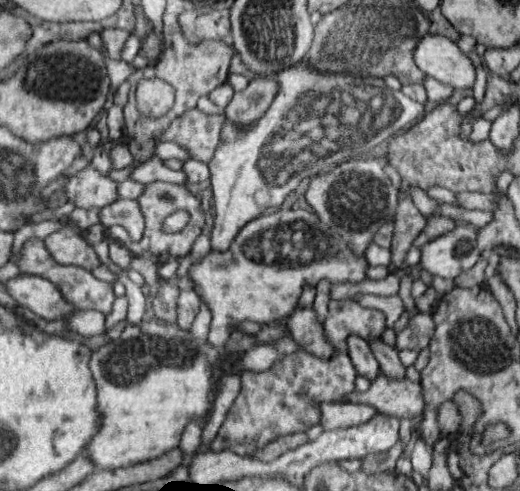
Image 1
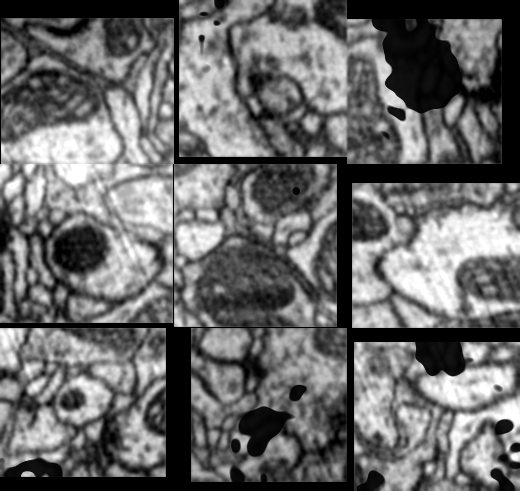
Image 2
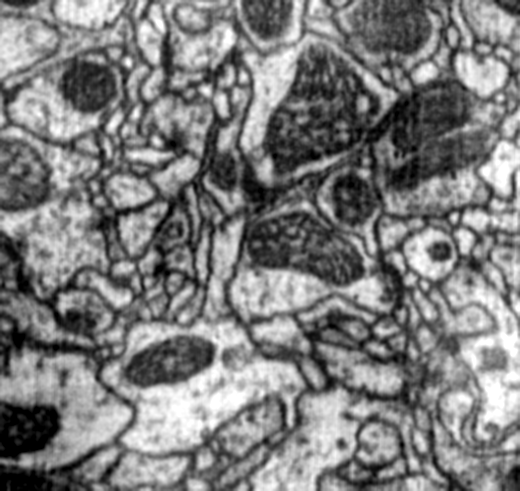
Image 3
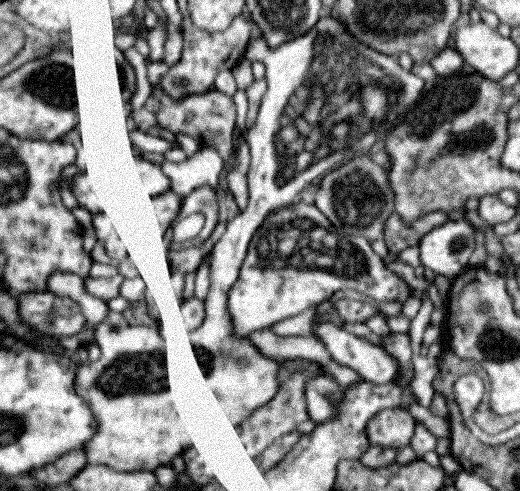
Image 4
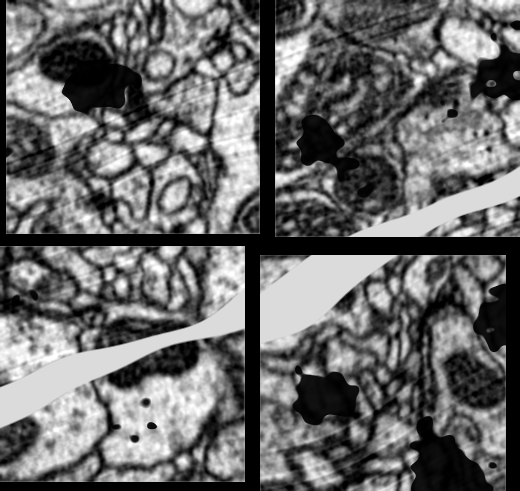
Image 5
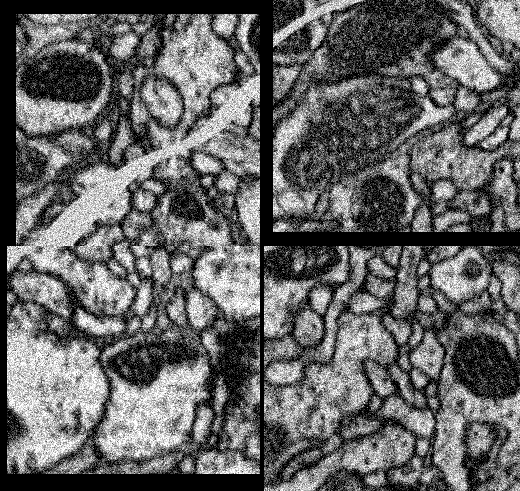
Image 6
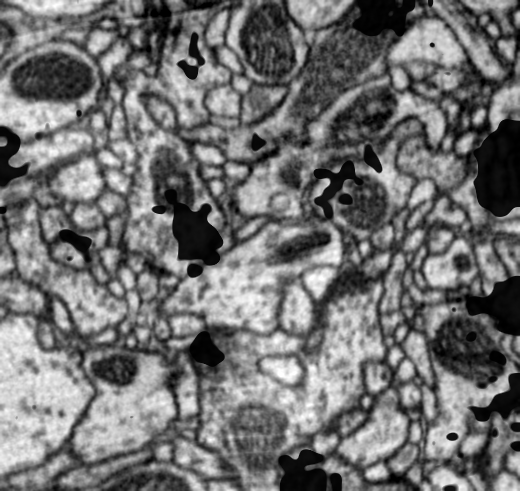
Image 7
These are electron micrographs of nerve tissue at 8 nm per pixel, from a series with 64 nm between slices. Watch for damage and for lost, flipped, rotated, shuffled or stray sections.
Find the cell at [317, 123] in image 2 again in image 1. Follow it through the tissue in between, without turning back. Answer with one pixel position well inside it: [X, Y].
[191, 439]

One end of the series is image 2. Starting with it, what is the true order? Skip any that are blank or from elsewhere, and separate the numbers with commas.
2, 3, 4, 5, 1, 6, 7

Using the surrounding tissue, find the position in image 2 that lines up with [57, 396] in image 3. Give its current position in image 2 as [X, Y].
[462, 249]

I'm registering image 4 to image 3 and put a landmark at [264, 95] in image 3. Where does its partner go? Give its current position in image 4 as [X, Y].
[277, 84]

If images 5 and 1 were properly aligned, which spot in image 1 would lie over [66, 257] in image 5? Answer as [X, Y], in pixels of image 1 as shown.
[80, 277]

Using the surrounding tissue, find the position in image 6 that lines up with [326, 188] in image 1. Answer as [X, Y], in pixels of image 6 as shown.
[352, 196]

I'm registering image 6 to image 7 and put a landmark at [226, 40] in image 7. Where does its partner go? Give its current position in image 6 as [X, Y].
[236, 37]

